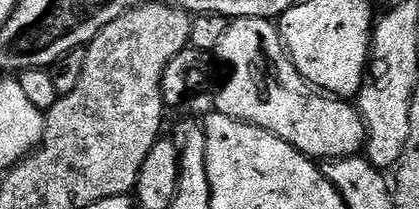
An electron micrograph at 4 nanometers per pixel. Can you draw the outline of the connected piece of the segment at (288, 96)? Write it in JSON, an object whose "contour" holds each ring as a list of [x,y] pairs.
{"contour":[[[261,16],[232,19],[225,38],[221,38],[215,47],[214,55],[231,67],[213,105],[214,111],[269,130],[269,134],[289,142],[289,146],[316,162],[358,156],[364,151],[367,127],[363,125],[358,107],[346,99],[311,87],[291,61],[287,47],[279,37],[279,29],[270,19]]]}

